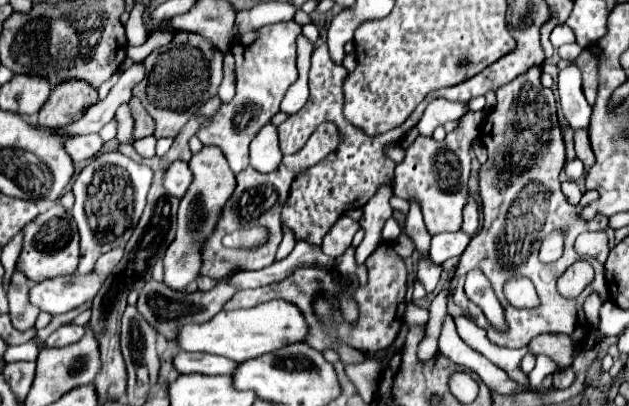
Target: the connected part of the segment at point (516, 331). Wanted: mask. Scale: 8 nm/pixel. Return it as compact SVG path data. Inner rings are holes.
M533 67L497 91L497 105L485 121L485 135L479 137L489 151L487 163L483 163L479 169L479 197L483 203L483 229L477 233L477 237L475 235L471 237L471 241L469 241L467 249L463 251L459 265L455 269L457 285L451 291L455 305L453 305L451 297L447 301L447 311L453 319L459 317L461 309L463 309L463 315L467 315L473 323L477 323L477 327L487 331L487 337L491 343L509 347L509 349L525 347L533 339L533 335L547 333L547 331L567 333L575 343L581 343L583 337L577 333L579 319L583 319L581 305L585 303L585 299L591 293L597 293L603 303L609 299L603 265L597 259L589 259L589 263L595 269L595 279L577 299L571 301L571 299L565 299L559 295L559 291L555 287L557 277L571 263L581 259L573 249L571 233L565 235L565 249L563 249L561 259L557 259L553 263L539 261L541 239L547 237L554 228L565 227L565 223L571 217L581 219L581 209L574 211L561 190L559 173L565 165L565 143L563 143L561 127L557 121L553 91L545 89L541 85L539 73L541 73L541 69ZM545 211L548 213L546 221L543 219ZM527 245L529 245L529 251L527 251ZM471 269L481 269L487 275L487 279L491 281L491 287L493 287L497 299L501 301L507 323L509 323L509 331L505 335L487 329L487 321L481 321L481 309L467 299L463 285L465 285L465 275ZM517 275L529 277L531 281L535 281L535 289L541 299L539 307L517 309L505 299L503 285L507 279L517 277Z

